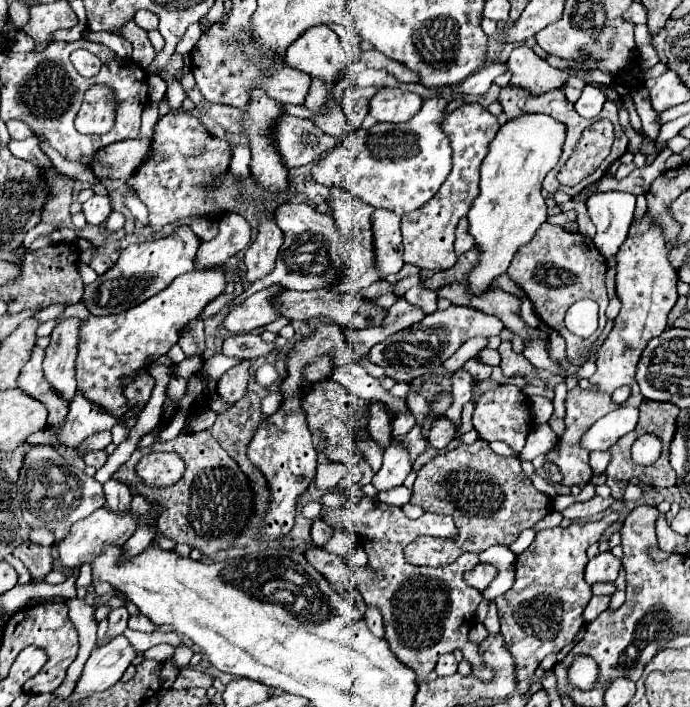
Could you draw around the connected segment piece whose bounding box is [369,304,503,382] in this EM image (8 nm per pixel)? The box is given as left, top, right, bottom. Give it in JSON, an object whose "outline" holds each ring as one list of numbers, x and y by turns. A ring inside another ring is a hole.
{"outline":[[451,304,447,310,437,310,425,316,421,322,389,336,387,340,375,344,369,352,369,360,385,370,385,376,395,382,411,382,419,376,433,374,447,358,451,358,469,338,475,336,499,336,503,330,503,322,489,314,481,314,479,310,455,306]]}

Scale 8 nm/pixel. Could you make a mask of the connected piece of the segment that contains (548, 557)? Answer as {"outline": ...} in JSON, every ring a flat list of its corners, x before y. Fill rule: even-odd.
{"outline":[[613,512,603,516,599,522,573,522,569,528,557,526,553,530,543,530,535,536,531,546,517,556,515,584,503,596,495,598,501,636,513,656,517,682,529,678,547,654,559,652,577,636,583,626,581,614,593,596,589,584,583,580,583,570,589,562,585,550,599,542,603,532,619,520,619,512]]}

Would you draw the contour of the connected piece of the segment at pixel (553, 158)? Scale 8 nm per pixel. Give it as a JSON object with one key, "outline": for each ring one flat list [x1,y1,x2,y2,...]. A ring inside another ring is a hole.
{"outline":[[525,114,499,128,489,154,481,164,479,196,467,214,469,234,475,238,479,262,467,276,467,290,473,296,493,288,495,278,505,274,515,252,525,246,537,228,547,220,547,204,541,196,541,182,557,166,565,126,545,114]]}

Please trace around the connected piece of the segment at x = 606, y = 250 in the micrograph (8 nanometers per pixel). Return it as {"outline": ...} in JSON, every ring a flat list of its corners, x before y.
{"outline":[[625,192,593,194,587,198,587,210,593,224,597,226,597,234,593,238,597,250,605,258,615,256,625,242,629,226,633,222,635,196]]}

